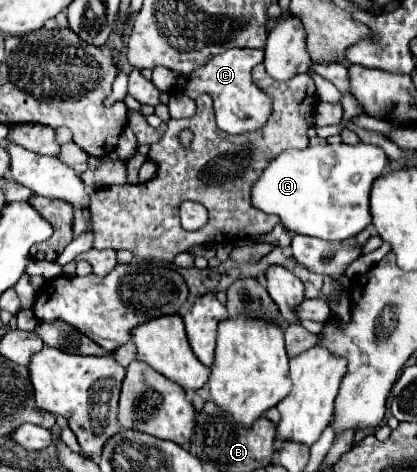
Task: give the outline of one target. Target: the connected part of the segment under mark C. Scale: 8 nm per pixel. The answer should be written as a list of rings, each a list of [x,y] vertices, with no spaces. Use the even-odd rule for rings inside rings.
[[[234,47],[214,55],[204,67],[198,71],[192,71],[190,75],[176,75],[174,89],[188,95],[190,99],[196,99],[200,95],[210,95],[214,101],[214,113],[216,123],[226,133],[250,133],[258,131],[272,113],[272,101],[270,97],[258,89],[258,85],[252,81],[252,69],[264,61],[264,49],[239,49]]]

